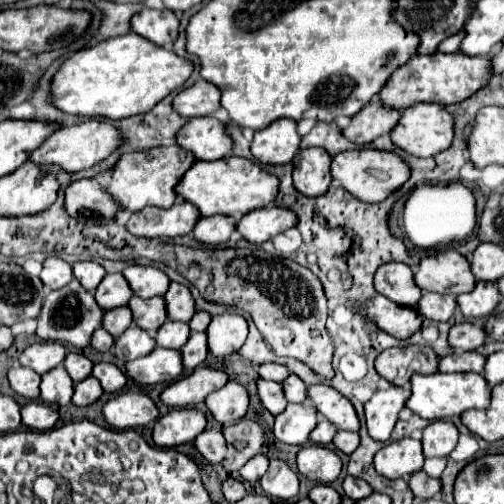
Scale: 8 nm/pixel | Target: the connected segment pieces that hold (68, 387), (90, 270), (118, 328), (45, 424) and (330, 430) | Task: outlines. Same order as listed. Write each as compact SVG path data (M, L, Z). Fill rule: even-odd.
M63 366L53 368L45 376L41 376L41 400L45 404L59 404L65 406L71 402L73 396L73 382Z
M75 262L73 264L73 276L81 282L81 286L85 286L87 290L95 290L99 286L99 282L105 276L105 270L101 264L97 262Z
M119 306L119 308L113 308L113 310L105 312L103 324L101 324L101 328L105 328L111 336L123 334L129 326L131 326L131 316L129 316L127 306Z
M31 402L21 408L21 424L25 424L31 430L49 430L57 422L57 412L45 404Z
M321 420L309 434L309 442L315 442L315 444L329 444L335 436L337 428L333 428L333 424L329 424L327 420Z

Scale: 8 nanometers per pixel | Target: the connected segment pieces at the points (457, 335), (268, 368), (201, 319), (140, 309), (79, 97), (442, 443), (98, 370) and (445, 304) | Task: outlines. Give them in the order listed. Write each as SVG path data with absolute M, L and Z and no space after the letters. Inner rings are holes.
M461 322L455 324L449 330L449 344L453 346L453 350L457 352L465 352L465 350L475 350L485 342L485 332L483 328L475 326L473 322Z
M261 364L259 368L257 368L257 374L261 376L261 378L265 378L265 380L275 380L275 382L279 382L279 380L285 380L285 376L289 374L289 370L285 368L285 366L281 366L281 364Z
M195 312L193 318L189 320L189 328L193 332L205 332L205 328L209 326L209 320L211 320L211 316L207 312Z
M133 296L129 300L129 308L133 312L133 322L143 328L149 336L155 336L157 328L165 322L165 300L161 296L157 298L149 298L149 300L143 300L139 296Z
M129 32L69 56L51 78L49 102L67 114L121 120L137 112L149 112L157 100L181 88L191 72L193 64L179 58L173 50L149 44L149 40Z
M435 420L423 430L423 454L425 458L435 458L435 456L449 456L451 450L455 448L459 438L457 428L453 422L447 420Z
M109 362L95 364L91 374L101 382L101 388L105 392L109 392L109 394L121 390L125 386L125 382L127 382L127 376L115 364L109 364Z
M425 292L421 296L421 300L417 302L415 310L419 312L419 316L429 318L429 320L437 320L437 322L445 322L453 316L455 310L455 296L443 296L443 294L431 294Z

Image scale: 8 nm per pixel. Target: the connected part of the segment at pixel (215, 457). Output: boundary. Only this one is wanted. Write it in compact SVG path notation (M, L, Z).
M205 430L195 438L193 444L199 454L211 464L219 464L225 456L225 438L221 430Z

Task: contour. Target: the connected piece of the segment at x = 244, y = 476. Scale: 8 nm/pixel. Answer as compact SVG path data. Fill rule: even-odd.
M257 454L257 456L253 456L253 458L239 470L239 478L253 484L253 482L257 482L257 480L267 472L267 466L269 466L267 456Z

